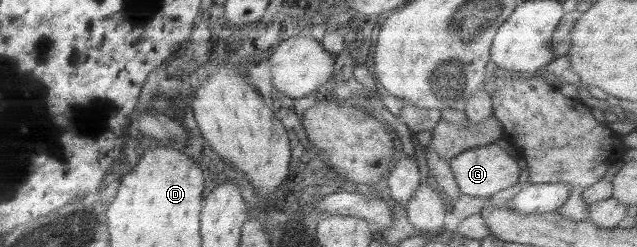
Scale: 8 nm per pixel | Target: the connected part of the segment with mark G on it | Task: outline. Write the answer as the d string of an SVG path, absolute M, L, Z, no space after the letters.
M493 143L454 155L448 161L448 166L452 171L457 190L474 201L479 198L488 199L496 192L516 185L518 173L521 171L521 167L518 167L518 160L514 160L500 146Z

